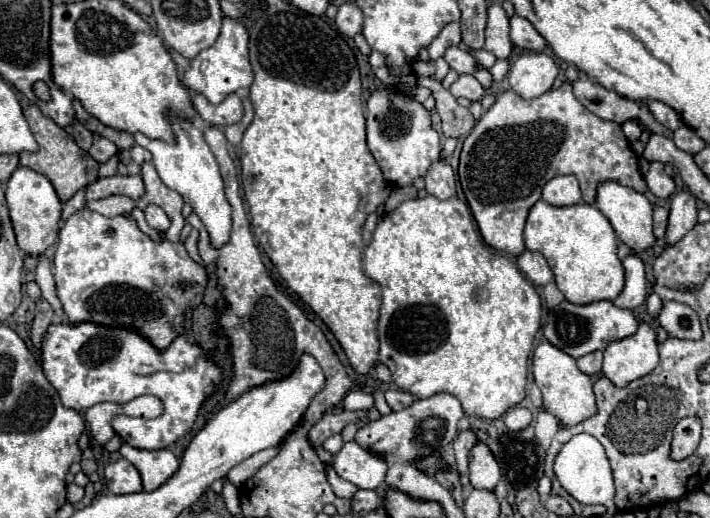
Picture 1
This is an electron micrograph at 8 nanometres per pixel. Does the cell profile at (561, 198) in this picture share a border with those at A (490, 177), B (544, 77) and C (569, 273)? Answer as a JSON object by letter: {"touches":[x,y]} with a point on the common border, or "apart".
{"A":{"touches":[563,174]},"B":"apart","C":{"touches":[559,205]}}

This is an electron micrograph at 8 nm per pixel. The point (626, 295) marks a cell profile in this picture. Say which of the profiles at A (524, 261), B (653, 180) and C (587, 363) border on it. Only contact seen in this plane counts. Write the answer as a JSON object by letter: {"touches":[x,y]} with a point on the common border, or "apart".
{"A":"apart","B":"apart","C":"apart"}

